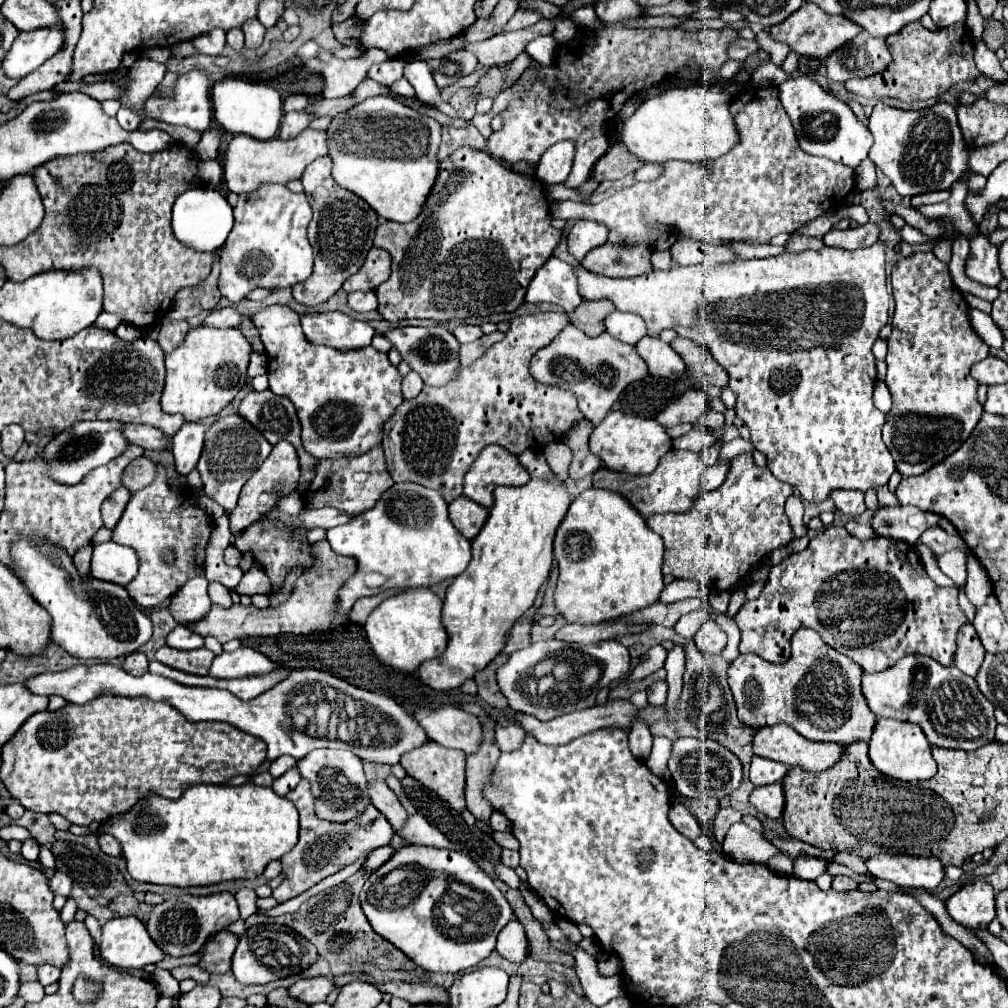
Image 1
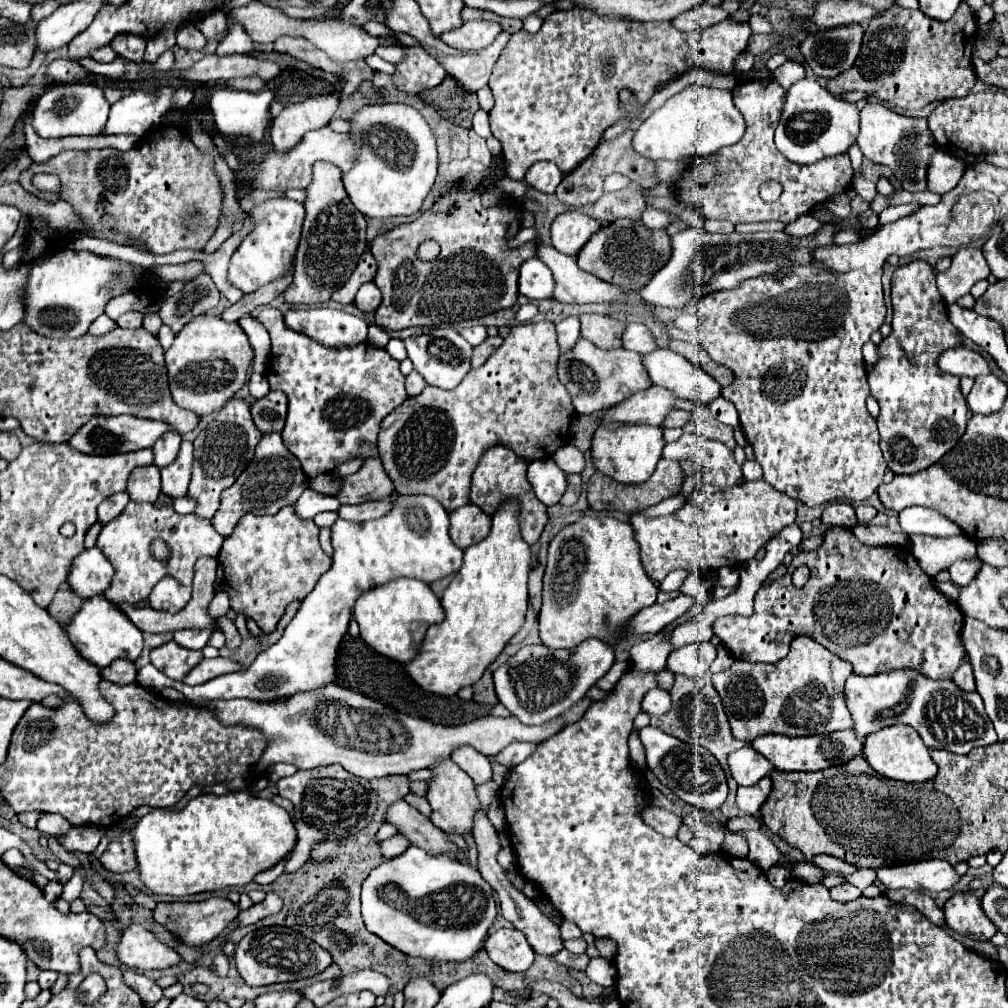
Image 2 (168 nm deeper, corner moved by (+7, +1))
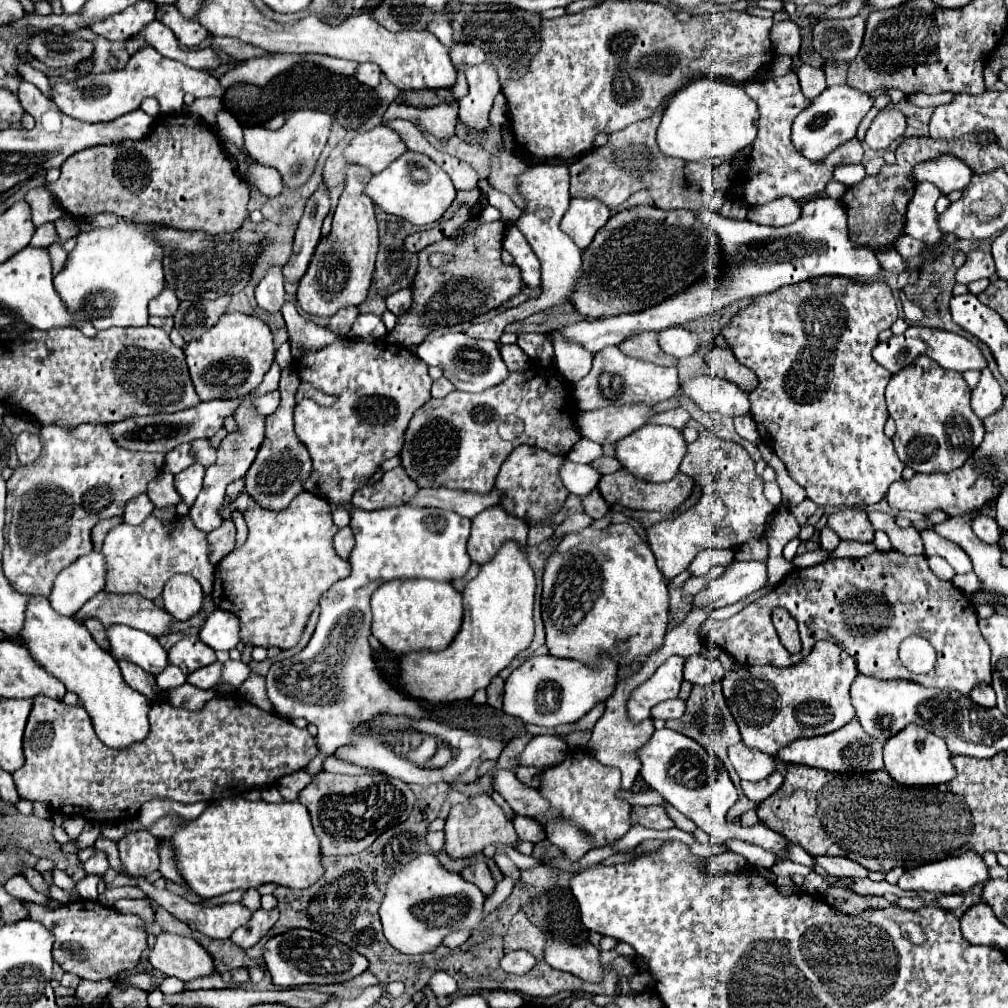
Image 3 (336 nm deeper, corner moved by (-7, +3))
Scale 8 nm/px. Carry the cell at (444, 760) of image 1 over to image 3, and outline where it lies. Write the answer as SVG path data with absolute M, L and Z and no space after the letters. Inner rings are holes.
M480 794L474 796L470 800L466 800L464 804L458 804L450 810L450 816L446 820L446 844L444 844L444 852L452 858L452 860L460 860L460 858L470 858L478 852L484 850L484 846L488 844L510 844L514 846L518 842L518 834L512 826L512 820L502 812L502 808L490 798L490 794Z

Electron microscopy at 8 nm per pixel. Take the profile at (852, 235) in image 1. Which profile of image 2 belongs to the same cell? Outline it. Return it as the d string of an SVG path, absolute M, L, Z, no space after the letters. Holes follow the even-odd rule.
M800 216L798 220L796 220L796 224L790 224L788 226L788 230L790 230L790 236L794 236L794 238L804 238L804 236L810 236L810 234L816 234L816 232L820 232L822 230L822 222L818 222L816 218L812 218L812 216Z

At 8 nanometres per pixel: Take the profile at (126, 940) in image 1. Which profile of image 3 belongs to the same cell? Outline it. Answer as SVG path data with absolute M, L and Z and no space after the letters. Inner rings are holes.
M168 932L156 938L148 960L164 976L174 976L184 982L216 972L212 956L200 944L192 938L180 938L178 934Z

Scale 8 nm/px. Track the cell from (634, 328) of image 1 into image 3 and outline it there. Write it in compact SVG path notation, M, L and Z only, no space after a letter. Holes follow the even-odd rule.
M678 326L678 328L668 328L664 332L658 332L658 342L666 354L684 358L684 356L692 356L698 350L700 334Z

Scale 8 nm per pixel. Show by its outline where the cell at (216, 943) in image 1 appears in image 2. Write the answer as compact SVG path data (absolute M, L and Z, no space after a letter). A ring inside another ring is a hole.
M220 952L220 954L214 958L212 970L214 970L218 976L226 976L226 974L228 974L228 970L230 970L230 960L228 960L228 956L226 956L224 952Z

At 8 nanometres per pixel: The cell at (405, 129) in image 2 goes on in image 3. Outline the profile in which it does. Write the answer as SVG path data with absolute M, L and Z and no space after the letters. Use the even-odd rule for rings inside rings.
M408 150L386 170L372 176L372 180L366 184L366 194L384 212L408 220L414 226L428 226L440 220L444 212L450 208L450 204L456 198L456 188L450 176L440 166L436 166L428 156L414 154Z

